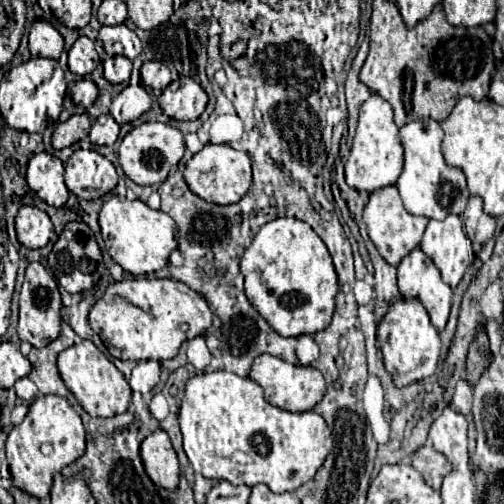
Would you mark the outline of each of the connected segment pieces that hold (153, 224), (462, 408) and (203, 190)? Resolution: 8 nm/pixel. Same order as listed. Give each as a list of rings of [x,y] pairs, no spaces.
[[[110,197],[104,201],[100,215],[98,215],[102,239],[106,245],[108,255],[128,273],[132,275],[146,275],[162,269],[168,263],[172,249],[178,247],[176,243],[176,223],[162,211],[150,209],[140,199],[126,199],[126,197]]]
[[[458,381],[456,393],[450,405],[452,409],[456,409],[456,413],[464,413],[466,417],[472,415],[472,387],[466,381]]]
[[[204,145],[202,151],[198,151],[184,169],[184,179],[188,183],[188,187],[202,197],[204,201],[210,203],[218,203],[218,205],[230,205],[230,203],[238,203],[250,189],[252,185],[252,161],[248,157],[248,153],[244,151],[236,151],[230,145]]]

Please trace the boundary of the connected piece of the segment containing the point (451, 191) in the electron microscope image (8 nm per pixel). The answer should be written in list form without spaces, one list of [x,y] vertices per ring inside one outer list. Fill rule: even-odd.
[[[424,119],[408,123],[400,129],[400,139],[404,147],[404,171],[396,181],[398,193],[402,197],[404,209],[410,215],[422,215],[428,219],[442,221],[444,217],[456,213],[462,215],[468,203],[468,189],[466,189],[466,177],[460,169],[452,169],[446,165],[442,157],[442,139],[444,131],[438,121]]]

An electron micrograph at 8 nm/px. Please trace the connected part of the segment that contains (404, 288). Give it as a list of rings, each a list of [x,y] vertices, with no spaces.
[[[414,249],[398,265],[398,289],[402,297],[416,297],[426,307],[430,321],[438,331],[446,327],[453,292],[420,249]]]

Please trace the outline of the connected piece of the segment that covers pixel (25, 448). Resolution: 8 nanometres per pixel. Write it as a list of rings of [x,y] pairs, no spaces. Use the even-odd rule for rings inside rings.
[[[58,395],[38,397],[30,405],[24,421],[16,425],[6,439],[6,457],[10,463],[14,485],[24,493],[38,497],[40,501],[48,501],[54,473],[62,471],[62,467],[78,459],[84,453],[84,443],[86,433],[82,427],[82,419],[72,409],[68,399]]]

